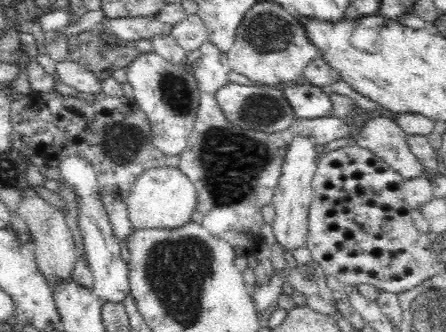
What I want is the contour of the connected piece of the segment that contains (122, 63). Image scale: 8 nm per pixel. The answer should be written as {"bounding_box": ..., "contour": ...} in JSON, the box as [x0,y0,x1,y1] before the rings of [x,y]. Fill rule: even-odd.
{"bounding_box":[67,29,141,80],"contour":[[[92,29],[72,35],[68,40],[67,46],[72,61],[92,71],[100,80],[112,77],[112,73],[115,70],[126,69],[141,54],[136,49],[136,42],[132,40],[120,40],[112,35],[96,32]]]}

